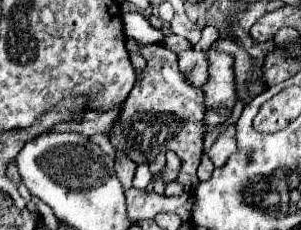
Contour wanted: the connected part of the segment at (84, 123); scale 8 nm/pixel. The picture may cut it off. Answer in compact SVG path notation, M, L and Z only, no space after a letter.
M121 103L113 105L111 109L89 109L81 115L79 123L61 123L53 131L79 131L87 137L93 133L103 133L109 137L109 127L113 127L113 119L117 119L117 111L121 111Z

